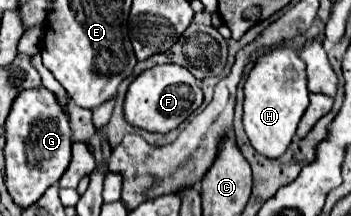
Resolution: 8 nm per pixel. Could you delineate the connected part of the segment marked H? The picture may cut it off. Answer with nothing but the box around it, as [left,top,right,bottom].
[244,49,308,157]

